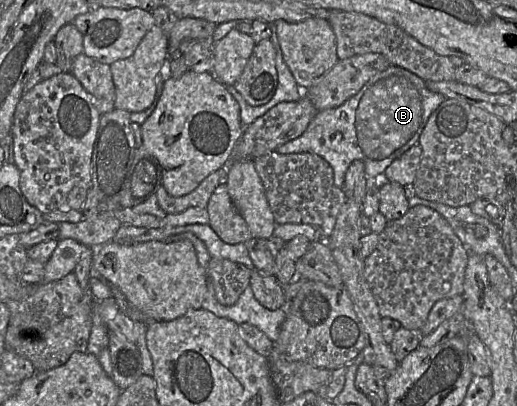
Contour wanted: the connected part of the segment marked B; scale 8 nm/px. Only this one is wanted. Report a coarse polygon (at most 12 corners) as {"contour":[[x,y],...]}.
{"contour":[[395,65],[318,112],[280,154],[314,153],[343,188],[412,146],[447,100]]}

